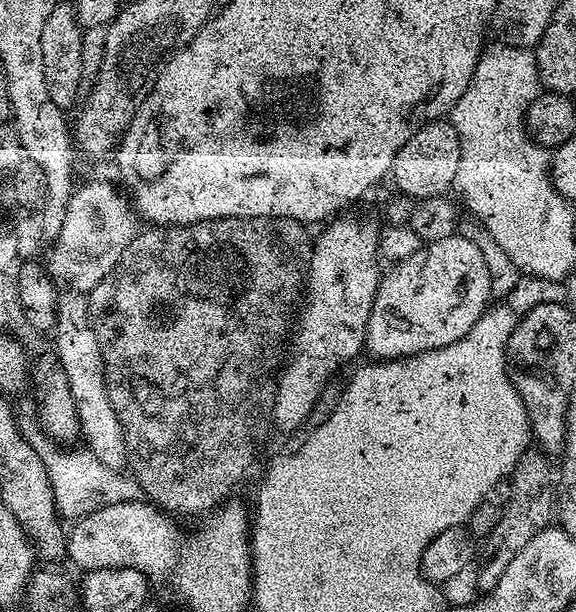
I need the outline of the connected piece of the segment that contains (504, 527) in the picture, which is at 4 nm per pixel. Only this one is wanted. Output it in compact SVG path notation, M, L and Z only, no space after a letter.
M526 449L521 461L517 463L516 469L511 475L511 500L507 512L503 512L503 520L499 520L499 524L495 524L495 528L484 539L485 542L485 563L481 566L481 571L477 574L477 582L482 586L482 591L488 592L495 588L495 584L499 584L499 580L503 576L503 572L507 572L507 564L511 564L511 560L515 560L515 556L519 556L519 552L523 552L523 548L527 548L527 540L531 540L531 536L535 536L540 530L546 529L550 525L549 517L553 514L553 486L555 490L555 482L549 479L549 462L540 449Z

